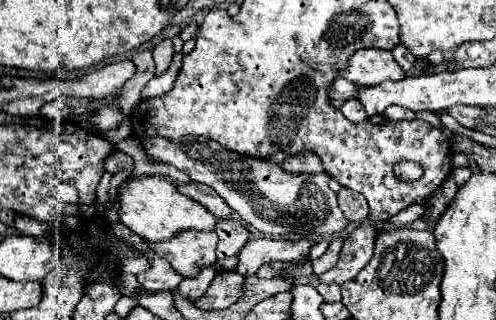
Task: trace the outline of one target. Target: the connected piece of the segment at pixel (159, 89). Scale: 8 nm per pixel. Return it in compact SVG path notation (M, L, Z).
M179 51L179 53L173 55L173 61L171 61L169 69L167 69L163 75L153 77L153 79L145 85L145 89L141 92L141 100L167 93L167 91L173 87L175 79L177 79L177 73L179 73L179 69L181 69L181 61L183 61L183 51Z

